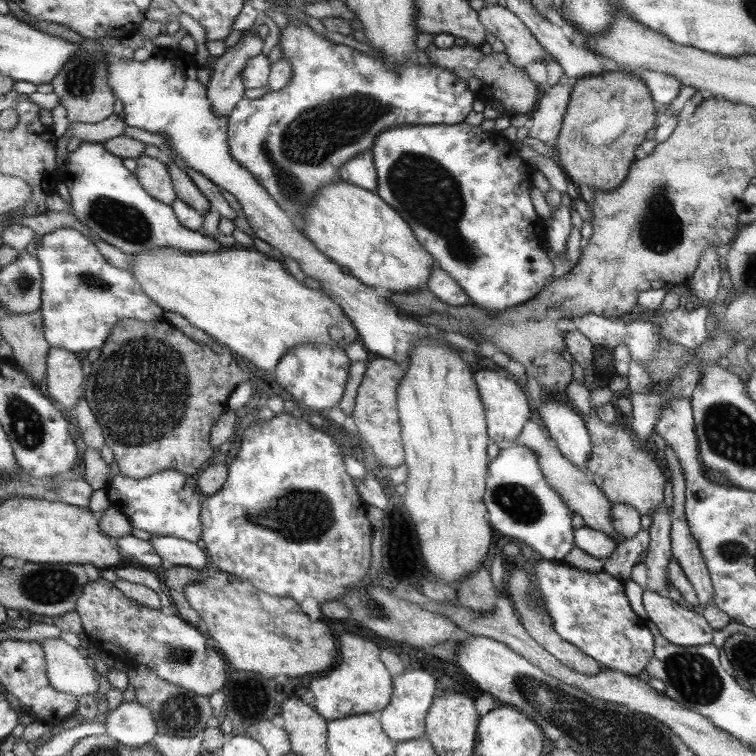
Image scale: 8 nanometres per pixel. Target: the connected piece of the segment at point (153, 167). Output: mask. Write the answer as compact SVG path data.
M144 154L138 156L135 162L134 173L144 187L144 191L166 205L175 202L175 189L171 186L171 180L169 180L169 174L167 174L163 162L157 162L157 158Z

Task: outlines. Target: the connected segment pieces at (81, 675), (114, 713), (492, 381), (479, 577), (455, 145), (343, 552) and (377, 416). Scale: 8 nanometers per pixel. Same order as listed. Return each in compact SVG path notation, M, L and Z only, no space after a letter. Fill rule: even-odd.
M51 637L41 643L49 661L49 680L57 690L73 694L77 698L89 694L99 697L94 669L79 654L77 647L70 646L60 637Z
M134 700L120 703L114 710L105 713L100 718L106 728L105 734L127 747L140 747L148 744L157 733L157 727L149 709L137 704Z
M479 370L474 374L474 378L485 408L490 442L495 442L498 446L511 444L519 436L525 422L527 422L527 418L529 418L529 412L531 412L523 390L513 380L501 376L493 370Z
M483 565L455 585L457 603L478 614L492 614L497 593Z
M463 122L454 125L419 124L396 126L380 132L370 149L376 167L376 177L379 181L376 192L404 217L415 233L416 239L432 255L432 259L436 261L438 267L466 292L471 300L470 304L473 304L475 308L484 308L487 311L503 312L505 308L528 303L529 299L535 298L543 290L541 286L547 282L547 278L553 272L552 262L549 262L547 254L543 250L539 250L539 238L541 238L541 242L546 242L546 226L539 222L539 218L533 212L533 206L529 202L532 178L529 178L529 170L521 162L513 141L508 141L501 133L495 131L491 131L491 136L489 136L487 131L483 132L479 126L469 126Z
M289 414L273 415L273 418L271 417L267 422L265 420L255 422L243 431L239 451L233 460L228 461L226 467L227 476L219 492L202 498L200 504L199 518L202 533L199 544L207 550L207 560L211 570L229 573L232 577L241 577L263 593L289 597L297 604L301 604L303 598L315 598L317 604L323 604L327 600L341 600L345 592L351 591L351 588L365 577L369 568L369 540L371 540L370 521L366 516L367 507L360 500L353 479L345 472L339 448L327 434L323 434L323 430L321 432L313 430L313 426Z
M376 358L366 362L365 373L356 389L354 409L349 426L354 429L366 448L371 449L378 464L388 469L404 463L403 438L400 436L399 409L396 405L397 387L403 379L401 365L394 360Z

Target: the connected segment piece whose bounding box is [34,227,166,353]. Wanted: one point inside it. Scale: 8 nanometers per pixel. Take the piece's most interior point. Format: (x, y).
(84, 296)

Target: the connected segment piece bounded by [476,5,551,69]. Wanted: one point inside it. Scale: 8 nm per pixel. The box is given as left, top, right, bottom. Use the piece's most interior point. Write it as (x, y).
(521, 47)

